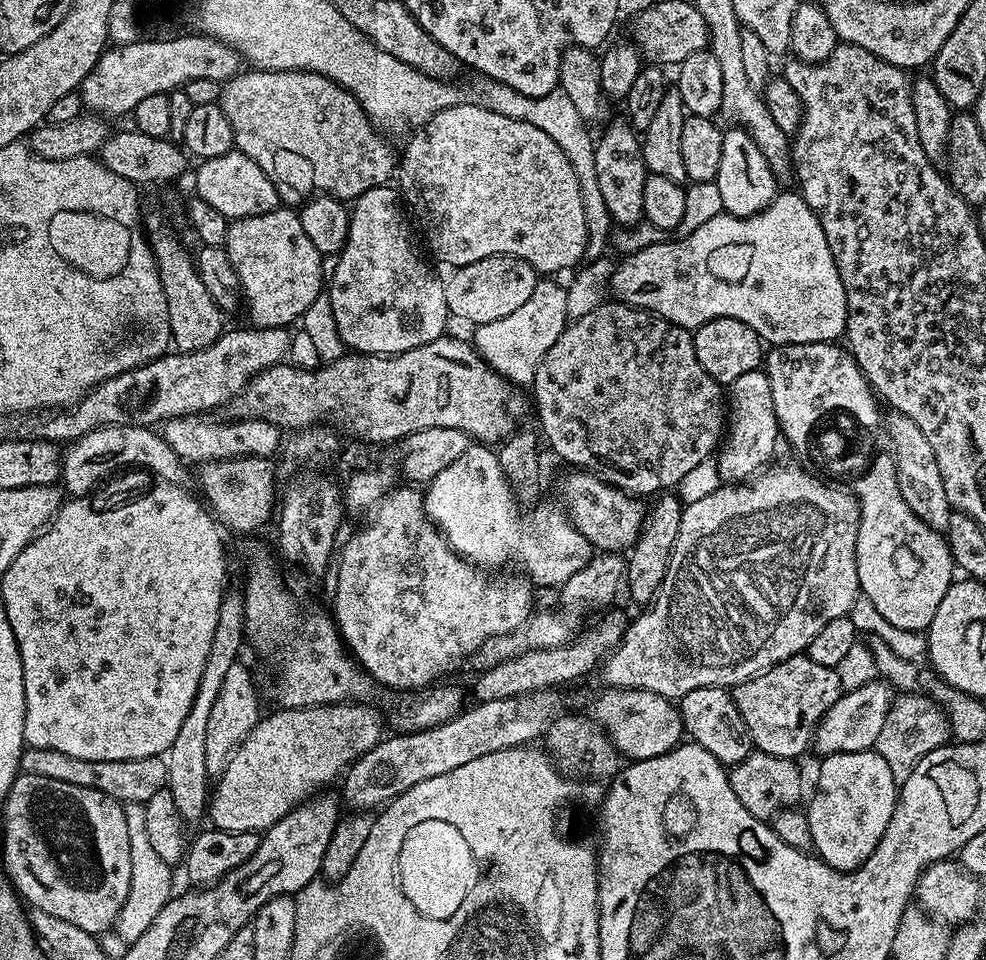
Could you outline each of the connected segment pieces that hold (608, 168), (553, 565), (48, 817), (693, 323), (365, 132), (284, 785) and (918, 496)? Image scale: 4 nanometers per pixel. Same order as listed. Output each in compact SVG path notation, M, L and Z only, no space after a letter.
M631 123L611 124L595 141L595 173L598 174L599 189L613 221L620 226L636 226L641 223L644 214L642 192L646 190L646 178L650 174L644 161L642 140Z
M473 442L467 448L467 455L458 458L454 466L446 466L442 474L438 474L433 480L429 480L424 492L424 509L431 518L433 524L439 528L441 534L446 537L448 544L458 555L465 560L471 560L473 564L485 570L500 570L503 564L513 560L524 567L523 575L533 585L541 584L544 588L555 589L565 584L573 572L579 568L578 557L586 546L584 536L573 526L568 519L568 513L559 503L535 505L536 516L520 517L521 505L517 503L515 494L508 484L506 474L499 465L497 453L489 445Z
M20 774L13 782L8 797L3 800L2 808L4 808L4 864L2 864L2 868L8 873L15 891L27 903L29 900L29 905L32 908L46 910L46 914L54 914L54 918L63 918L64 921L80 927L81 930L101 934L100 932L106 931L108 927L111 929L117 923L123 903L126 902L127 894L131 888L131 844L126 828L124 805L119 800L102 794L102 790L94 790L86 786L74 786L70 782L58 782L55 778Z
M781 191L777 193L775 199L768 204L768 207L758 215L739 217L728 213L721 213L703 226L699 226L691 233L677 237L674 242L659 240L655 244L649 244L641 250L627 255L621 265L618 264L613 271L610 280L610 288L621 303L629 304L634 308L641 308L647 312L653 312L671 324L680 325L689 330L700 328L706 322L718 317L737 318L740 322L745 322L755 333L759 334L761 341L773 347L782 345L818 344L831 343L837 341L846 331L848 324L848 307L846 306L845 287L842 286L841 276L838 274L837 263L834 262L833 252L830 250L829 242L826 241L825 231L822 230L821 223L818 222L817 215L810 210L810 206L805 202L802 195L797 191Z
M242 70L223 81L218 103L226 118L230 118L235 151L254 158L262 166L285 205L303 205L313 193L352 202L366 190L387 185L391 176L393 179L398 160L395 155L392 157L392 148L384 141L387 139L366 115L360 101L347 88L322 74Z
M349 702L346 704L313 704L310 708L285 708L277 707L277 712L265 715L254 726L254 730L250 730L250 734L243 742L236 747L236 751L232 753L232 757L228 759L228 765L220 773L215 781L214 787L210 792L210 803L207 805L207 815L211 818L213 829L221 832L254 832L263 834L268 831L270 826L274 826L282 818L286 818L286 814L290 814L292 810L303 804L305 800L317 795L327 784L332 784L341 779L344 773L352 767L354 761L358 760L362 754L366 754L370 749L381 740L386 732L386 724L378 713L372 709L373 705L368 702Z
M889 411L886 424L887 420L888 444L892 447L890 455L896 464L898 490L906 506L910 506L910 510L914 510L916 517L926 522L926 526L937 530L947 529L954 509L952 503L946 498L946 482L942 482L942 470L938 470L938 458L934 458L930 441L910 418L906 418L906 414Z

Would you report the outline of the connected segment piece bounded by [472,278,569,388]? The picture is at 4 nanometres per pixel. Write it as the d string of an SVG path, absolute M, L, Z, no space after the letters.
M539 279L525 305L518 306L505 318L479 324L473 329L473 347L496 372L513 385L526 388L532 384L546 351L554 346L569 323L566 314L567 287L552 280L555 279Z

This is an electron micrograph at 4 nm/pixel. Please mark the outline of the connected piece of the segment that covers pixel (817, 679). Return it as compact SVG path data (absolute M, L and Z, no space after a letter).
M801 654L751 676L731 689L731 694L746 730L750 730L753 749L774 754L774 758L796 760L813 747L818 722L838 702L842 689L835 668L818 666L818 662Z

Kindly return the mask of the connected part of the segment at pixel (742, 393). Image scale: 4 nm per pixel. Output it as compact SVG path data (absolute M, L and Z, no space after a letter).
M760 368L746 371L728 386L726 398L726 437L716 456L717 470L721 481L747 482L773 461L776 444L780 442L769 378Z

